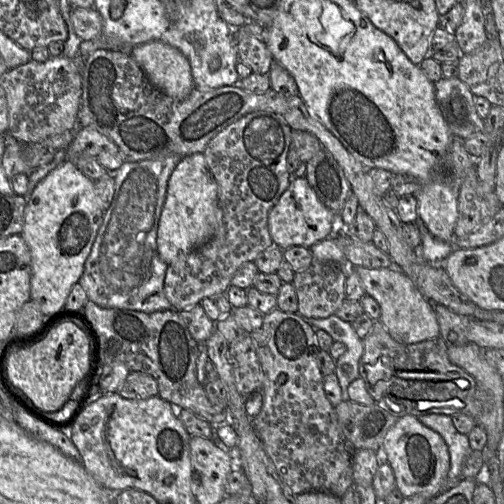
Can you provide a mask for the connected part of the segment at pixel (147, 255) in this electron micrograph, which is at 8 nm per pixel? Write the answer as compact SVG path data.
M168 154L156 159L124 162L113 173L114 198L104 212L102 225L78 282L87 293L88 300L106 309L146 313L173 309L164 292L169 265L159 256L157 231L169 178L182 158Z

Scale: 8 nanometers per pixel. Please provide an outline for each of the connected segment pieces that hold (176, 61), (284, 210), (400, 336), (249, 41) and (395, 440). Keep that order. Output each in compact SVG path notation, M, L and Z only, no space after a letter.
M142 43L134 46L130 55L143 69L151 84L170 97L183 100L195 88L189 60L168 43Z
M305 177L292 178L268 215L268 227L275 245L283 251L292 246L310 248L315 243L330 237L335 214L318 198Z
M354 267L365 290L381 308L380 321L391 337L404 344L413 344L440 337L439 323L433 304L417 289L412 279L397 267L369 269Z
M256 36L243 37L238 42L239 61L251 68L252 72L268 74L274 63L271 52L266 43Z
M412 415L399 418L386 433L382 449L385 461L393 470L396 488L404 498L415 495L432 498L442 492L450 467L448 447L444 439L424 426L419 418Z

